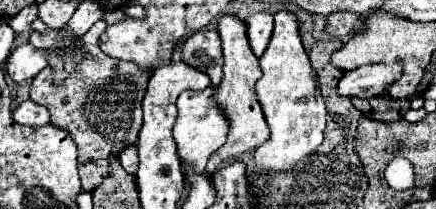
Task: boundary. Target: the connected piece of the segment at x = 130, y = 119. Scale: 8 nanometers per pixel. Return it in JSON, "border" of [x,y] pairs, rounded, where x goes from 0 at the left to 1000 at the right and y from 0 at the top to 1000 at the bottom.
{"border":[[[227,96],[186,172],[204,268],[186,297],[186,325],[140,402],[140,421],[112,402],[108,325],[89,344],[71,402],[71,478],[108,507],[117,536],[117,593],[154,622],[177,689],[186,919],[213,919],[250,842],[250,756],[273,746],[287,708],[314,679],[323,612],[323,478],[346,364],[342,335],[259,287],[227,239],[227,172],[241,134],[245,115]]]}

